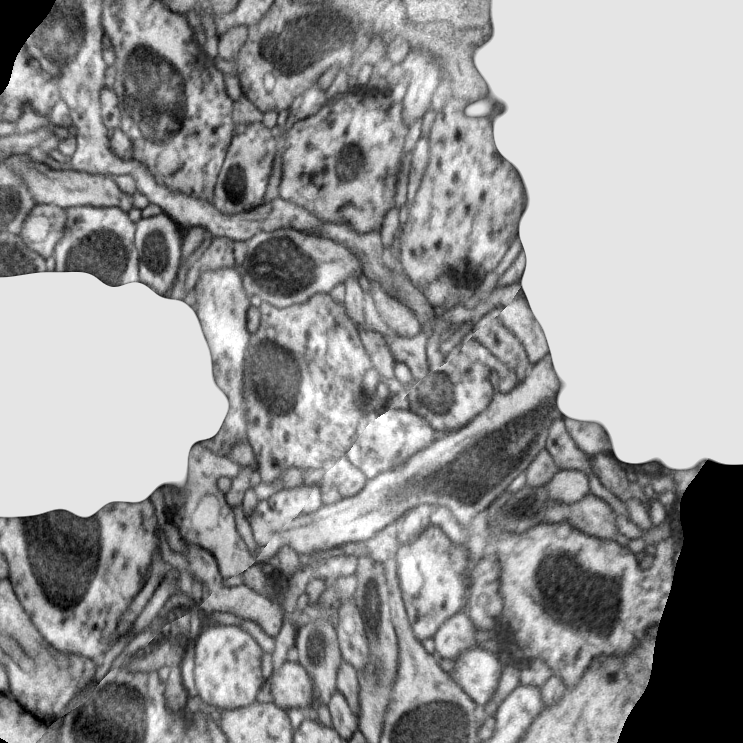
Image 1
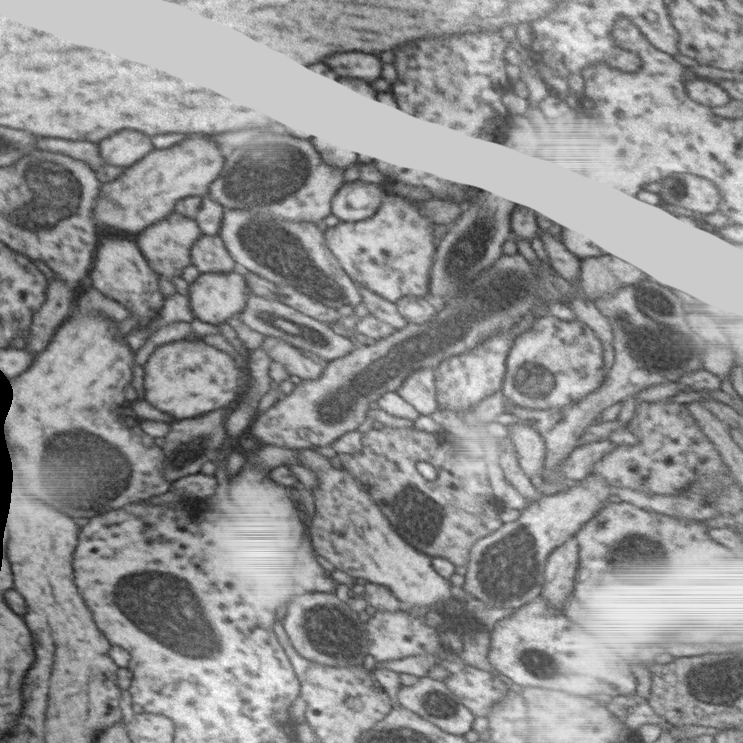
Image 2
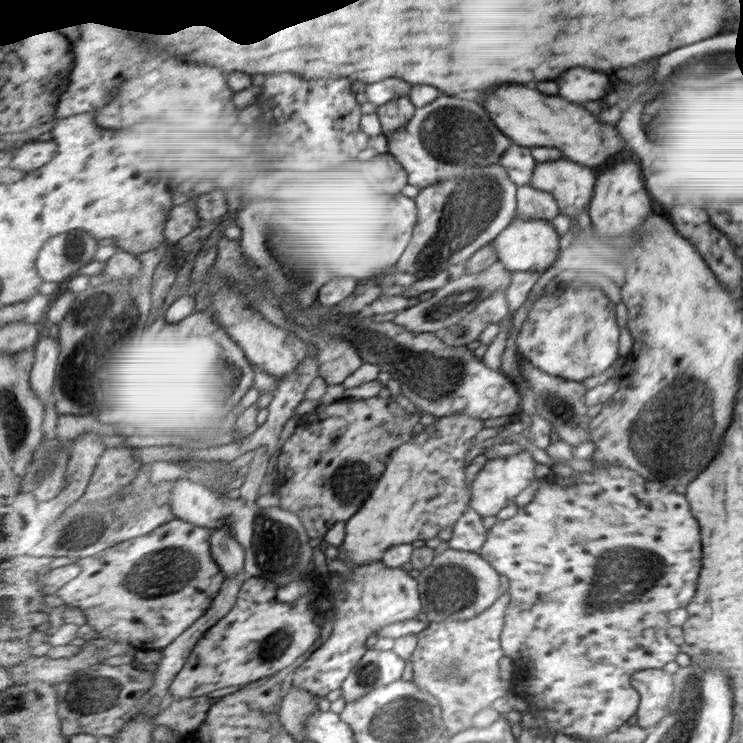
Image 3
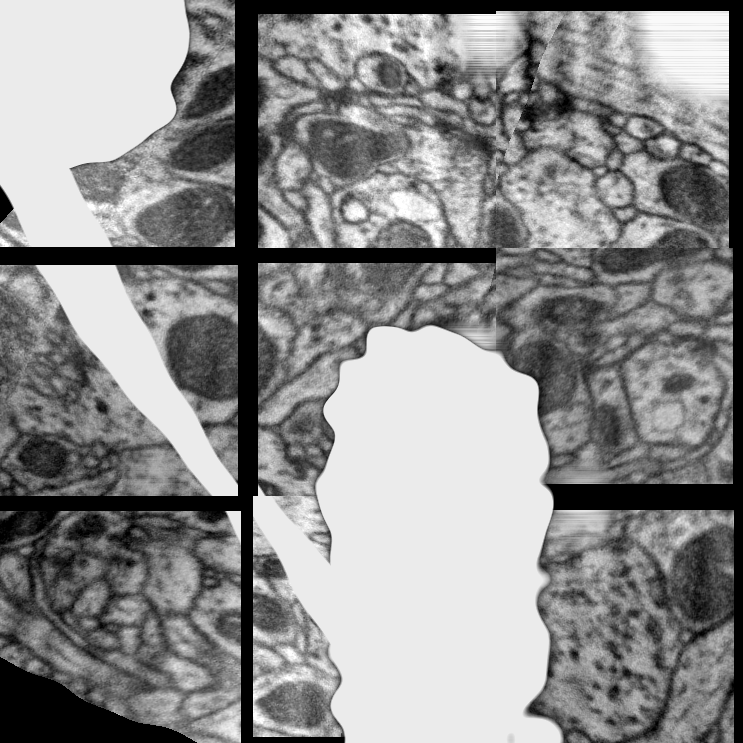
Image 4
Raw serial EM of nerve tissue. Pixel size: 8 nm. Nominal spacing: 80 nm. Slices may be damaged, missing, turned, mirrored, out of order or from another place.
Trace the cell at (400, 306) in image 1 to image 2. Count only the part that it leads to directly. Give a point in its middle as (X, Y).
(531, 453)

